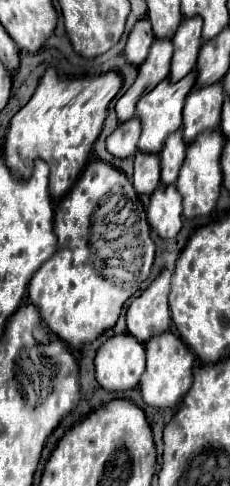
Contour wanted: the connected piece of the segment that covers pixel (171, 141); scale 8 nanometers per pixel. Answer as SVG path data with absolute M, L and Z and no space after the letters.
M181 129L175 131L173 135L169 135L163 151L159 153L161 183L165 183L165 185L175 183L175 179L179 175L179 169L181 169L181 163L185 159L185 149L187 149L187 143L181 143Z

